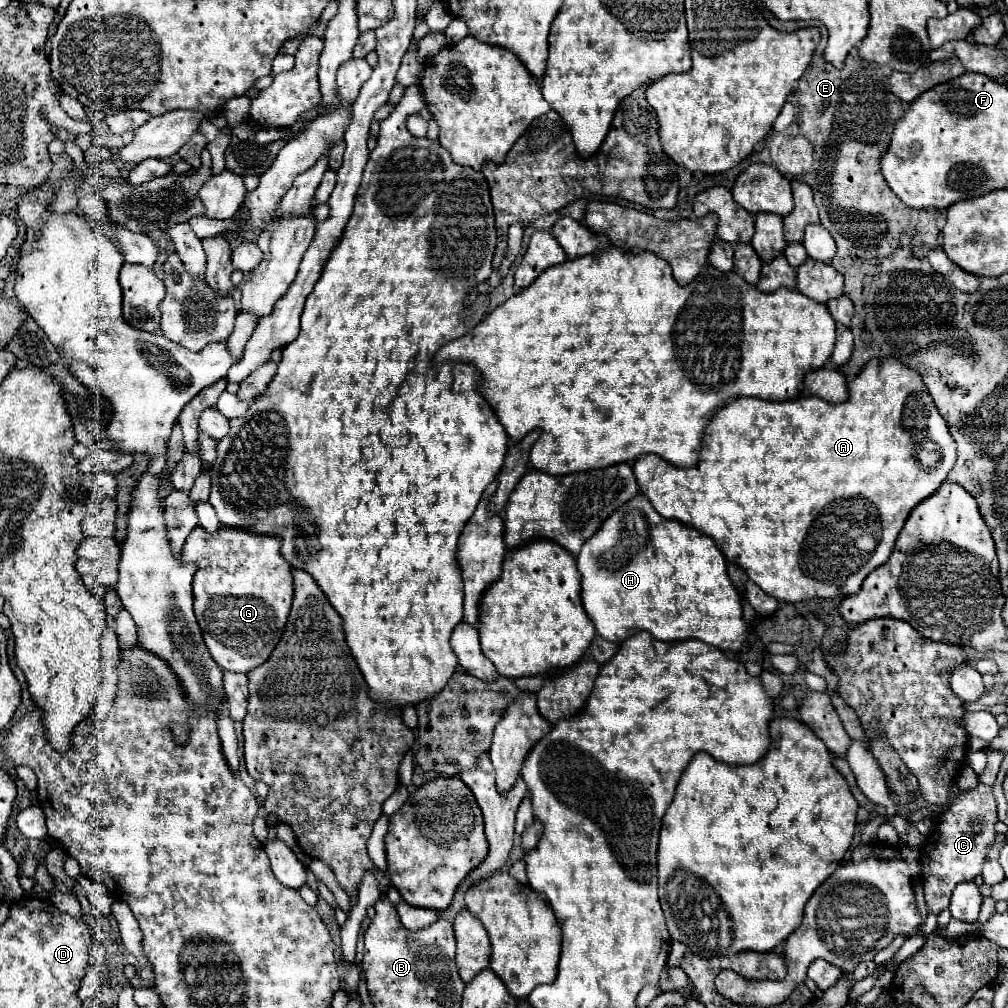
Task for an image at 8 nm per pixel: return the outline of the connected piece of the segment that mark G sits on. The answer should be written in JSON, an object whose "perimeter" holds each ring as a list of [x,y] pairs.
{"perimeter":[[[195,528],[183,546],[183,552],[179,556],[181,562],[197,564],[193,580],[195,616],[203,630],[203,638],[213,660],[223,670],[247,674],[249,670],[261,666],[271,656],[285,630],[285,622],[293,602],[293,578],[291,566],[285,562],[279,548],[281,538],[277,536],[255,536],[245,530],[227,528],[221,528],[217,534],[207,534],[203,528]]]}

